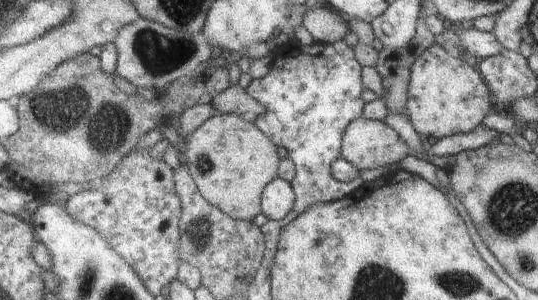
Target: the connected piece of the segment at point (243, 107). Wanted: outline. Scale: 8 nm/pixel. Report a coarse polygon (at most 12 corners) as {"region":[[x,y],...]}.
{"region":[[238,85],[209,99],[220,114],[264,115],[266,107]]}

